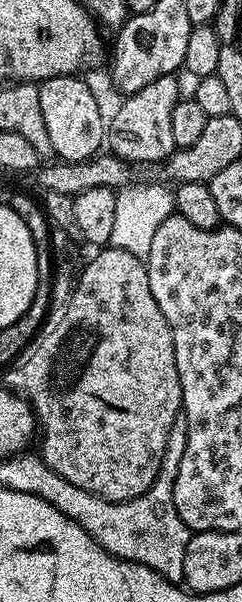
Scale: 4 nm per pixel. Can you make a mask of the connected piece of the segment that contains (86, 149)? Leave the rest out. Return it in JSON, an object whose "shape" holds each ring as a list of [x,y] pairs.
{"shape":[[[60,75],[50,79],[42,79],[39,83],[39,105],[43,108],[43,122],[47,124],[47,134],[51,137],[53,155],[66,163],[78,163],[84,159],[92,159],[102,150],[107,139],[107,119],[101,116],[101,107],[93,96],[93,91],[77,75]]]}

